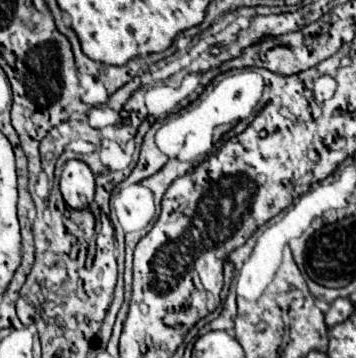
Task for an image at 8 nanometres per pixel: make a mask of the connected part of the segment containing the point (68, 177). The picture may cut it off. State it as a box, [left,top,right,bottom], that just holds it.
[61,160,95,210]

